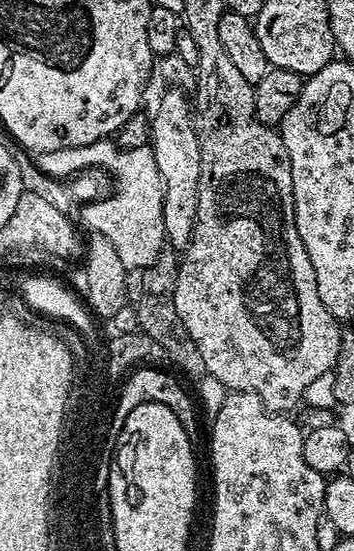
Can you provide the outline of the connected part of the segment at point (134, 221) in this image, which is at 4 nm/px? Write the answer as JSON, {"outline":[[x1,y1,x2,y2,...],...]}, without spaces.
{"outline":[[105,140,78,148,62,148,58,152,42,152,35,155,34,161,43,174,49,174,57,180,71,179,78,169,86,169,94,164,103,164,120,174,120,193,110,202,85,205,82,210,84,222,91,233,102,233,114,244,127,271,146,268,154,264,154,260,166,246,162,224,164,185,158,176,158,164,154,164,151,149,119,150,114,143,115,141]]}

